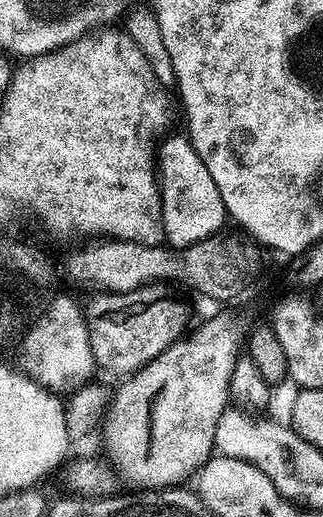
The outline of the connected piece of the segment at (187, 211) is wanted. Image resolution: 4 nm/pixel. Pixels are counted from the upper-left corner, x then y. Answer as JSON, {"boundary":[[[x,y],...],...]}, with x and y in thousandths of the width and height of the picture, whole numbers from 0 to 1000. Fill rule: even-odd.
{"boundary":[[[579,261],[514,265],[495,279],[495,296],[480,296],[477,325],[489,335],[511,466],[523,474],[533,470],[545,484],[567,484],[659,462],[700,427],[687,375],[675,375],[675,360],[663,360],[663,344],[650,344],[638,313],[613,306]]]}

